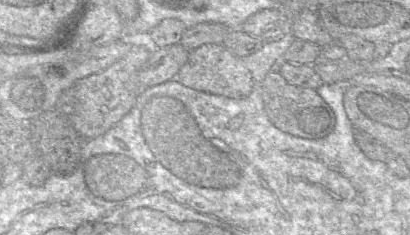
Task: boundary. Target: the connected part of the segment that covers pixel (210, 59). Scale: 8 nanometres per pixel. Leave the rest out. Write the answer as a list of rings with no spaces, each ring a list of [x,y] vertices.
[[[221,43],[204,44],[191,50],[187,61],[177,73],[177,80],[187,87],[230,98],[246,97],[253,88],[251,72],[243,59],[231,53]]]

